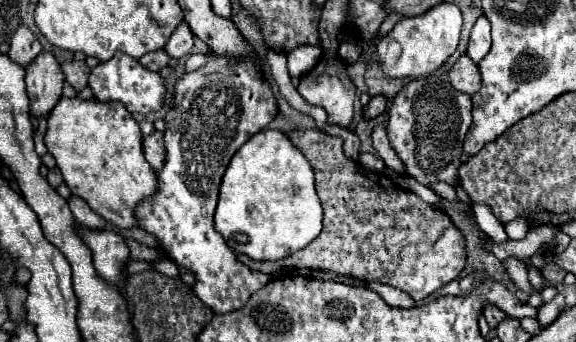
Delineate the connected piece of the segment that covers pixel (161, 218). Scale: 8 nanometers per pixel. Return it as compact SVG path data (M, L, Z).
M208 50L206 56L208 56L208 62L202 68L194 72L186 72L174 84L172 108L164 116L164 122L166 122L164 166L156 170L156 178L158 178L156 194L136 204L136 222L140 230L156 236L160 248L164 250L168 258L172 258L174 264L186 266L188 270L194 272L196 296L200 296L200 300L204 300L204 304L208 304L216 314L226 314L236 308L242 308L248 296L256 292L256 288L262 288L264 284L268 284L270 276L264 272L254 272L246 268L234 256L234 252L226 246L224 238L216 232L214 210L218 202L218 190L220 190L220 182L226 172L226 166L232 160L232 156L238 152L238 148L274 120L274 116L278 114L278 100L268 80L262 76L262 70L250 58L248 60L226 58L212 50Z

